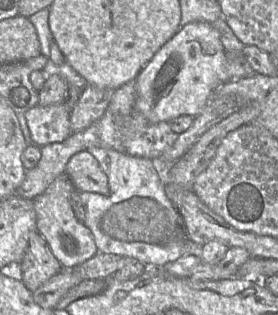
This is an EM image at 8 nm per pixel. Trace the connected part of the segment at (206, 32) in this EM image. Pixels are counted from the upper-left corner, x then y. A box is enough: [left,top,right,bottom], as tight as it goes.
[135,21,230,123]

